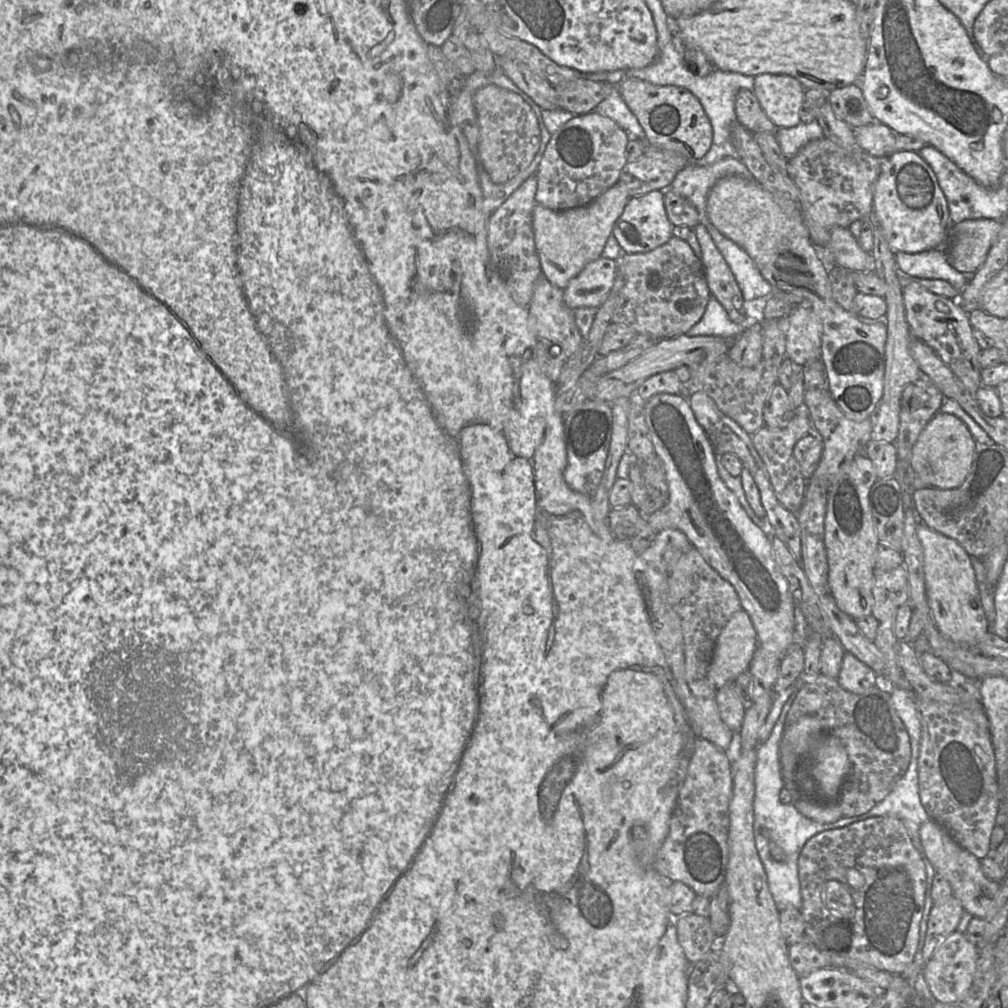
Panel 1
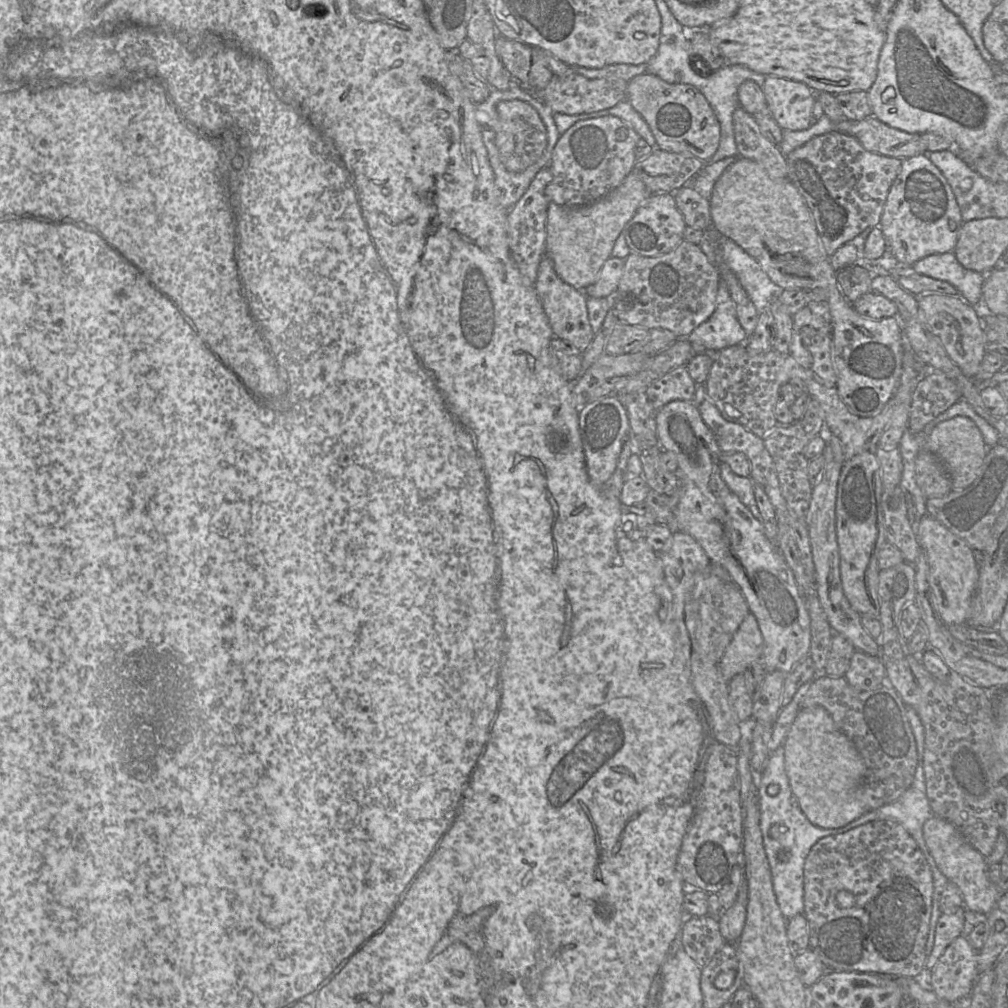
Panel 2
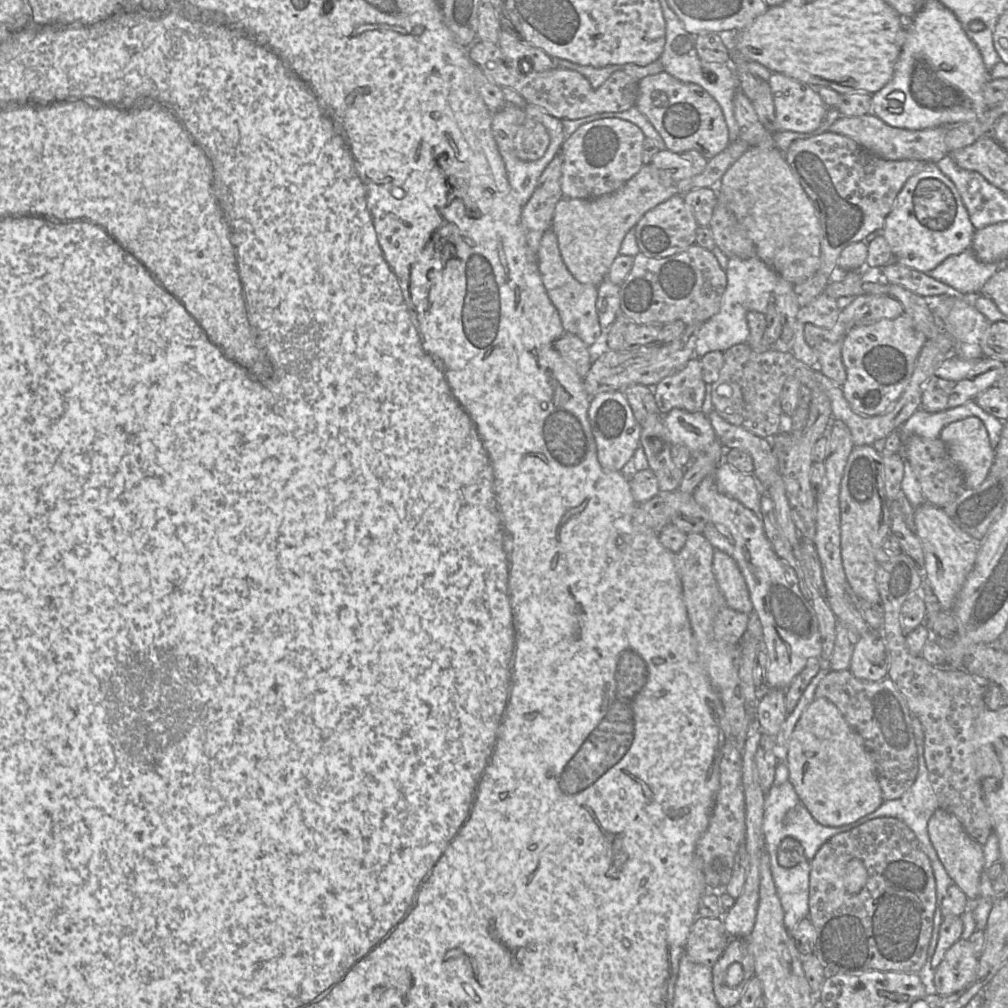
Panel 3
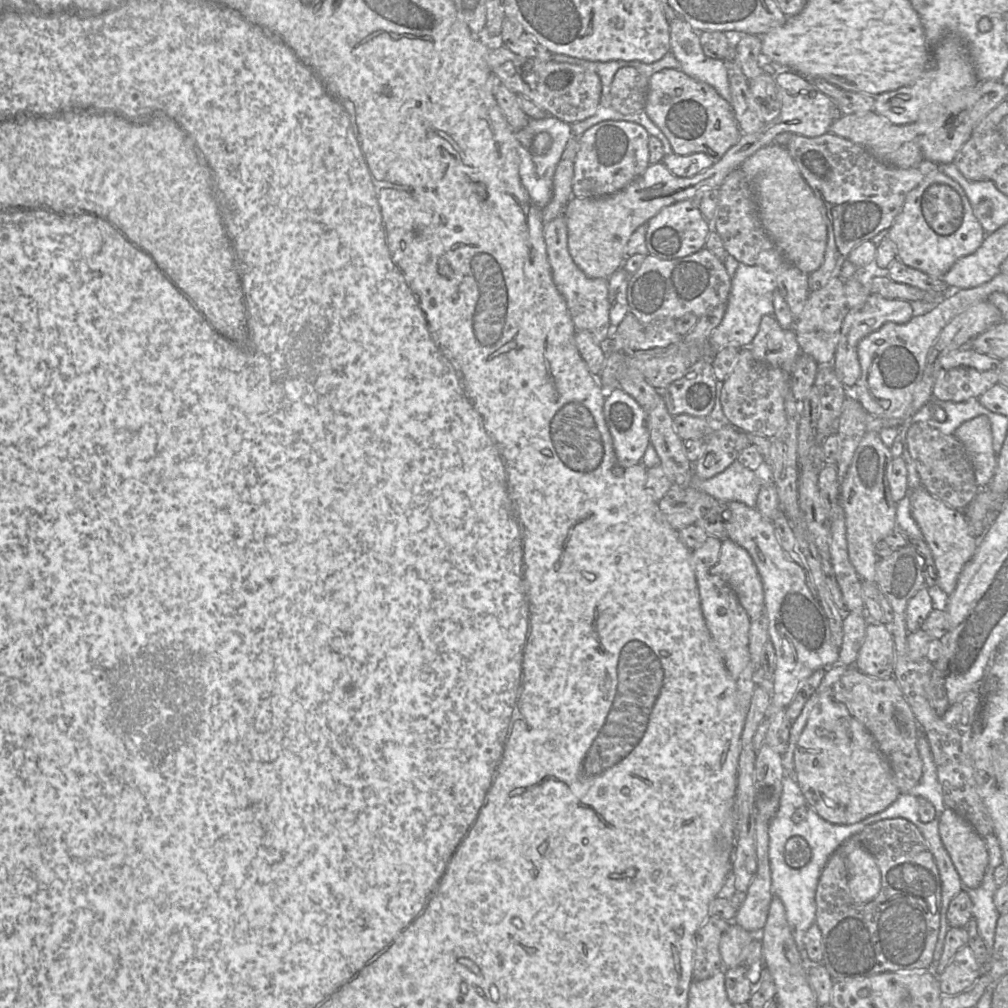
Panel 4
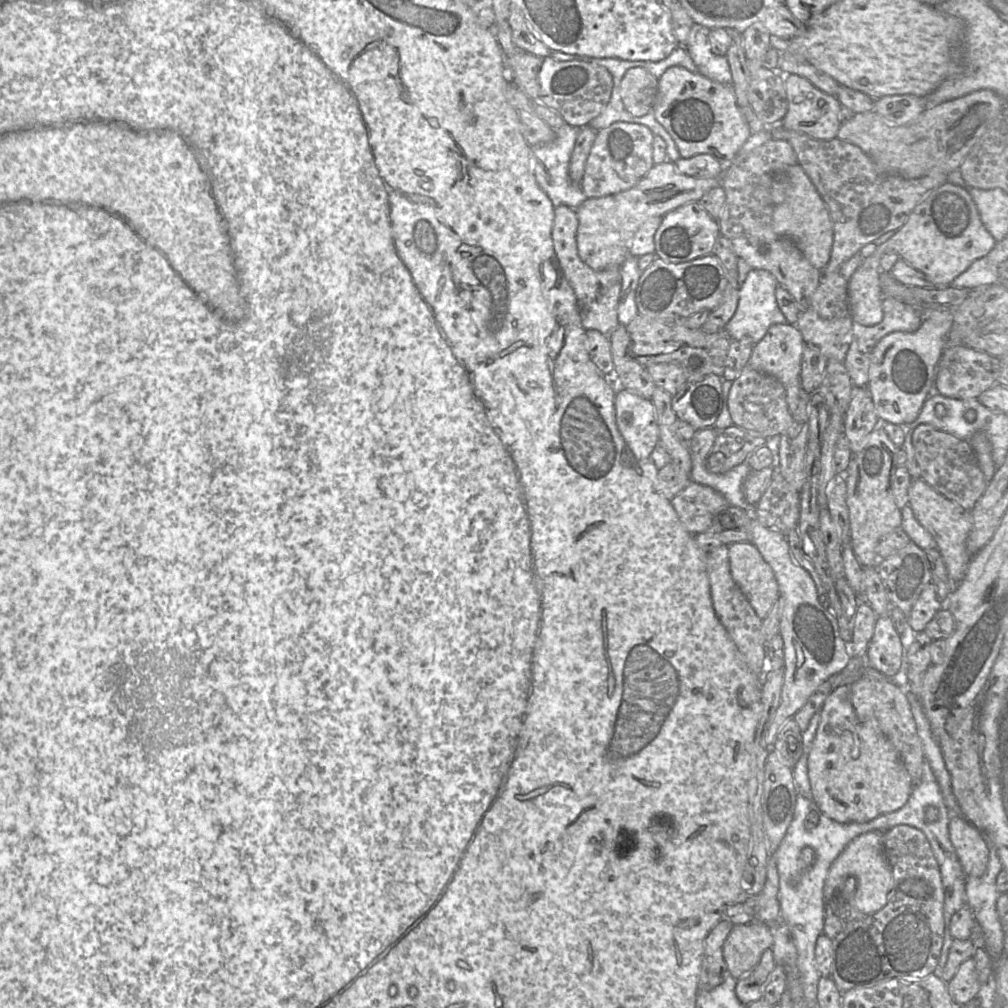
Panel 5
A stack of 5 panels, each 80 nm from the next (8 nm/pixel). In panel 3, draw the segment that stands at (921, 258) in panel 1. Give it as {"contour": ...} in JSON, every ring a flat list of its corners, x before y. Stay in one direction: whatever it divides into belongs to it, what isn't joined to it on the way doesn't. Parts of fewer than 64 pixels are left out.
{"contour":[[968,249,947,257,927,274,960,294,977,294,1001,266,1002,263,980,262]]}

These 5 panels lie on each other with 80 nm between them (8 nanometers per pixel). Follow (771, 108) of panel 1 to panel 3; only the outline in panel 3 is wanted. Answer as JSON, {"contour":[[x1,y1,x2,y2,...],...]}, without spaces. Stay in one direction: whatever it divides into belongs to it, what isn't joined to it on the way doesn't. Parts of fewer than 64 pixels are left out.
{"contour":[[772,73,768,82,775,105,777,131,811,133,820,127,829,108,815,88,781,73]]}

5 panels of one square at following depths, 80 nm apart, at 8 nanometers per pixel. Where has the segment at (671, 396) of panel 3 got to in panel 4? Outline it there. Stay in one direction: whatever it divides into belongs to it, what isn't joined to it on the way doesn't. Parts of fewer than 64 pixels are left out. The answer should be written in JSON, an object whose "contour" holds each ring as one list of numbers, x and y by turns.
{"contour":[[703,358,694,363,684,377,657,391,672,416,686,414,709,418,722,385,714,375,710,360]]}

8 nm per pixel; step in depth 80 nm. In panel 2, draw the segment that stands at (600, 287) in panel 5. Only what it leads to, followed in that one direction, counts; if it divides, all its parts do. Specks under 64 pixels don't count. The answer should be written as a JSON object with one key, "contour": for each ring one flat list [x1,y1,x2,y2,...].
{"contour":[[546,254,538,268,535,290,548,317,554,337,570,343,583,352,590,345,595,334,588,318,587,300,589,297,584,291,565,283,555,272,553,262]]}

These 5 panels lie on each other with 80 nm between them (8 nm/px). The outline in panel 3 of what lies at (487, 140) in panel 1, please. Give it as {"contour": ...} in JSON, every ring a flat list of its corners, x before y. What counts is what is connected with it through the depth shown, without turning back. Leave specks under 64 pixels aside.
{"contour":[[526,118,513,139,514,154,522,161,536,161,546,153,550,135,546,127,531,118]]}

